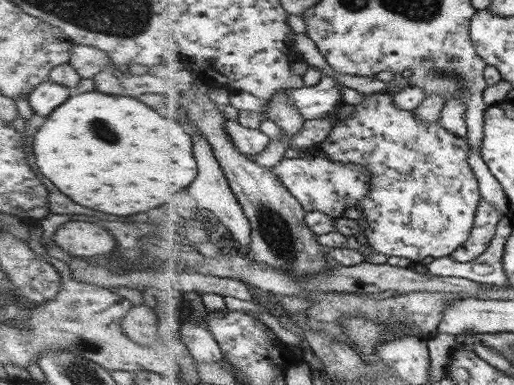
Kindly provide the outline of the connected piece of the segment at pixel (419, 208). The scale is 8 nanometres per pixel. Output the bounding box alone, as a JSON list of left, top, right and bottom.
[321,91,480,263]

